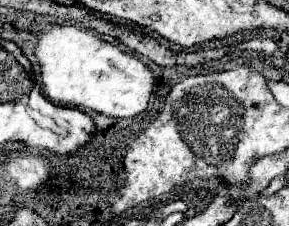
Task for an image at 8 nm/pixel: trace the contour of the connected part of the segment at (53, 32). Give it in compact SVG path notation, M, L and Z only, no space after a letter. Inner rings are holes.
M47 24L47 28L37 28L35 34L35 56L41 66L41 84L43 94L55 104L73 104L75 108L91 108L95 112L115 116L115 118L131 118L147 108L151 90L153 90L153 74L151 70L131 52L123 52L117 44L105 42L87 42L87 32L95 34L77 24Z

